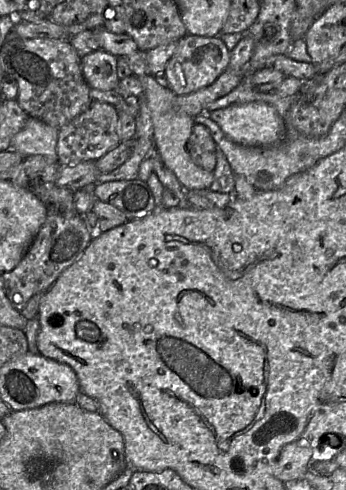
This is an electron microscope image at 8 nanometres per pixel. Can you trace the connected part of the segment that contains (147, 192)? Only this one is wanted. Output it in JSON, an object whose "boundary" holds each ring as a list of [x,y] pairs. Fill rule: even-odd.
{"boundary":[[[139,179],[93,183],[94,197],[124,212],[128,220],[142,218],[156,209],[151,189]]]}

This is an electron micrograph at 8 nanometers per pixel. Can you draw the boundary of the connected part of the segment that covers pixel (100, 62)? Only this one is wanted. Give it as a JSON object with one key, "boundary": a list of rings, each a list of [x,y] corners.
{"boundary":[[[101,49],[93,51],[81,58],[81,71],[90,88],[118,91],[116,56]]]}

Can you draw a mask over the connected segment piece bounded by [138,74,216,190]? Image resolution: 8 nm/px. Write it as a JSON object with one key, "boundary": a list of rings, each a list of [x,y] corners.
{"boundary":[[[144,74],[138,77],[150,110],[155,151],[164,165],[175,174],[184,190],[208,189],[214,180],[216,165],[209,171],[198,166],[192,159],[189,139],[195,125],[194,118],[185,113],[174,112],[176,94],[170,88],[164,88],[158,84],[154,76]]]}

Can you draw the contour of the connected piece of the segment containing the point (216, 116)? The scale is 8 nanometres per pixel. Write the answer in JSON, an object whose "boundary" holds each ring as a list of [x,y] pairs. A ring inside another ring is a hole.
{"boundary":[[[249,102],[232,104],[226,108],[217,109],[210,117],[233,142],[244,146],[274,146],[285,140],[286,124],[284,119],[272,105],[264,102]]]}

